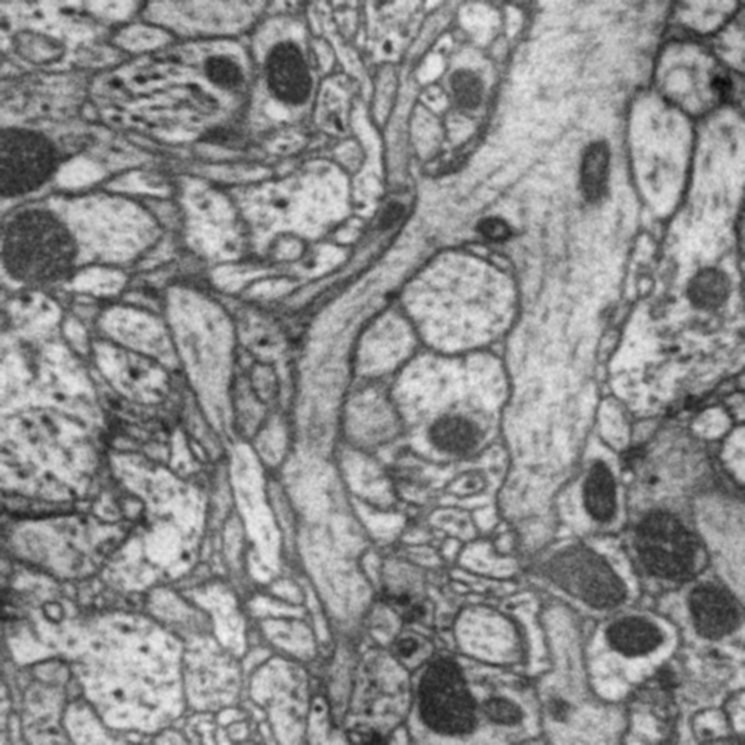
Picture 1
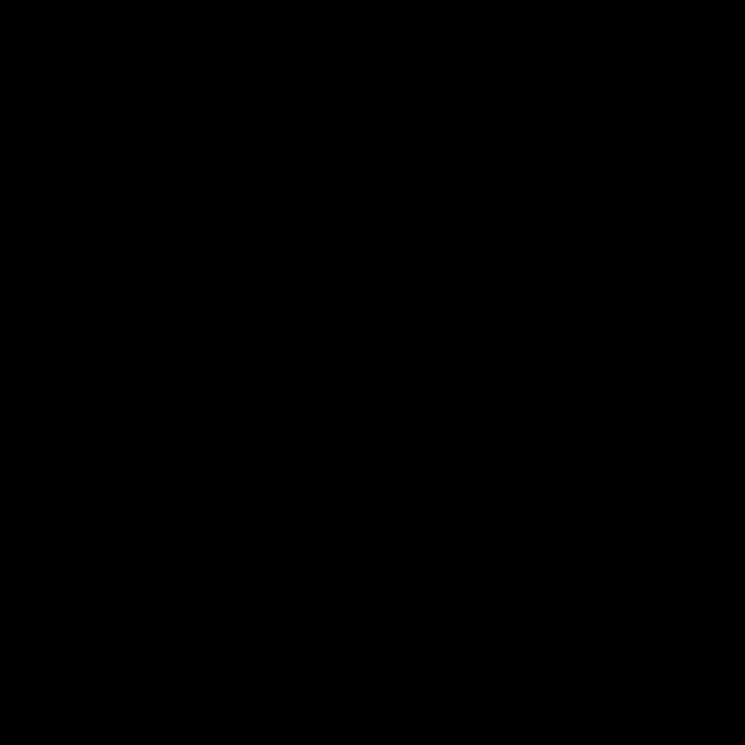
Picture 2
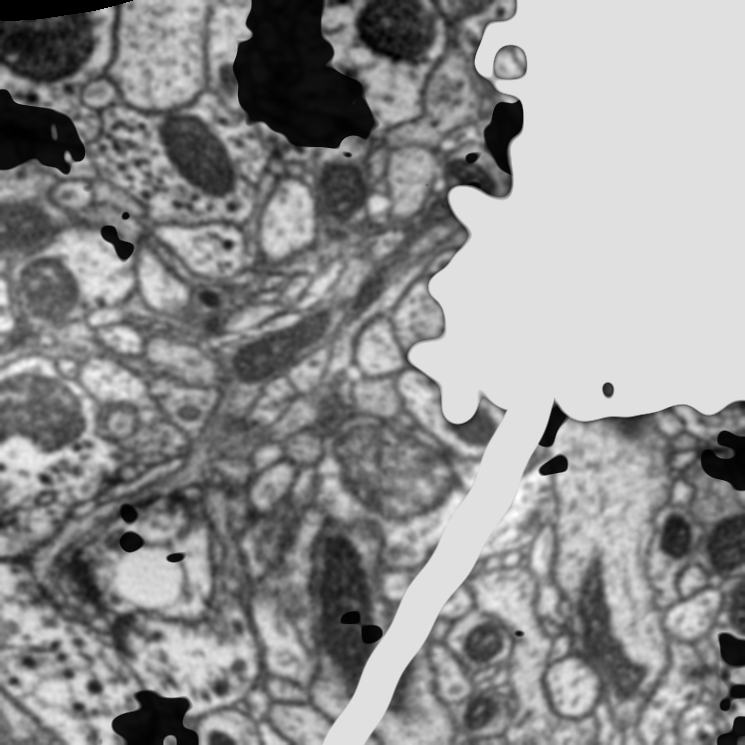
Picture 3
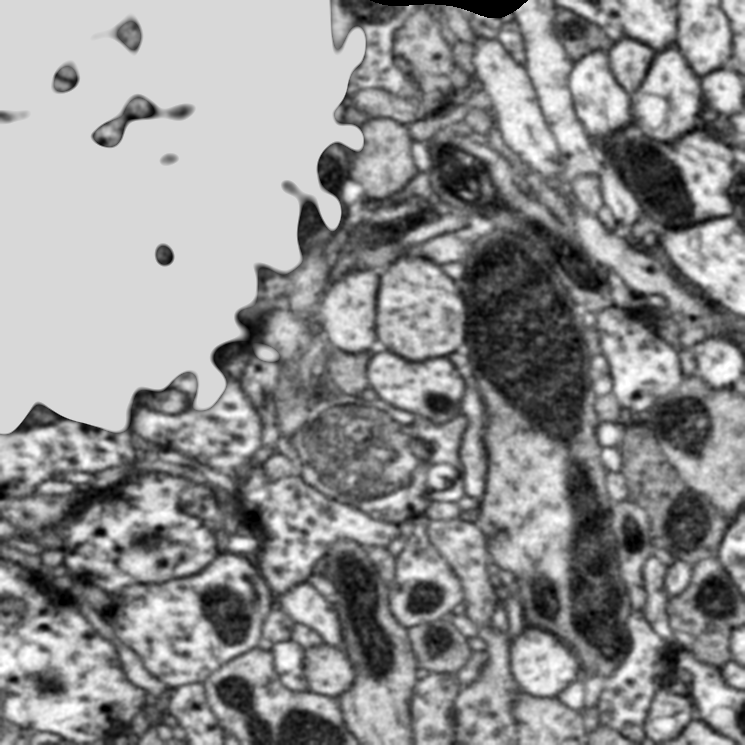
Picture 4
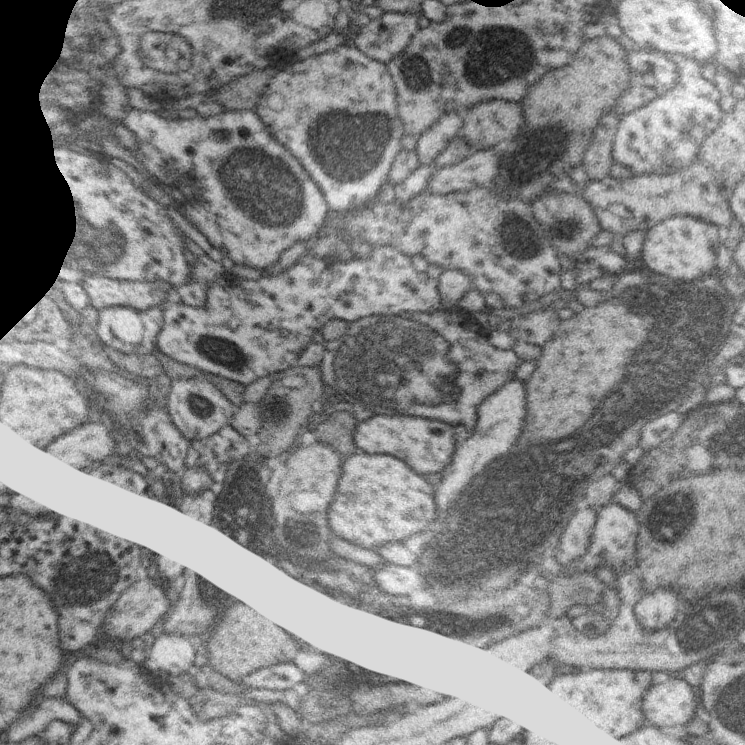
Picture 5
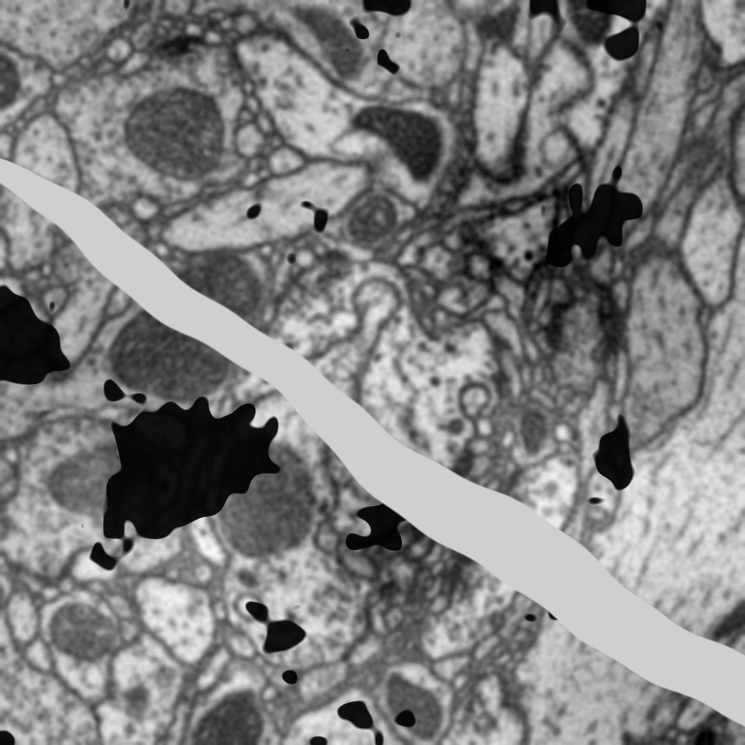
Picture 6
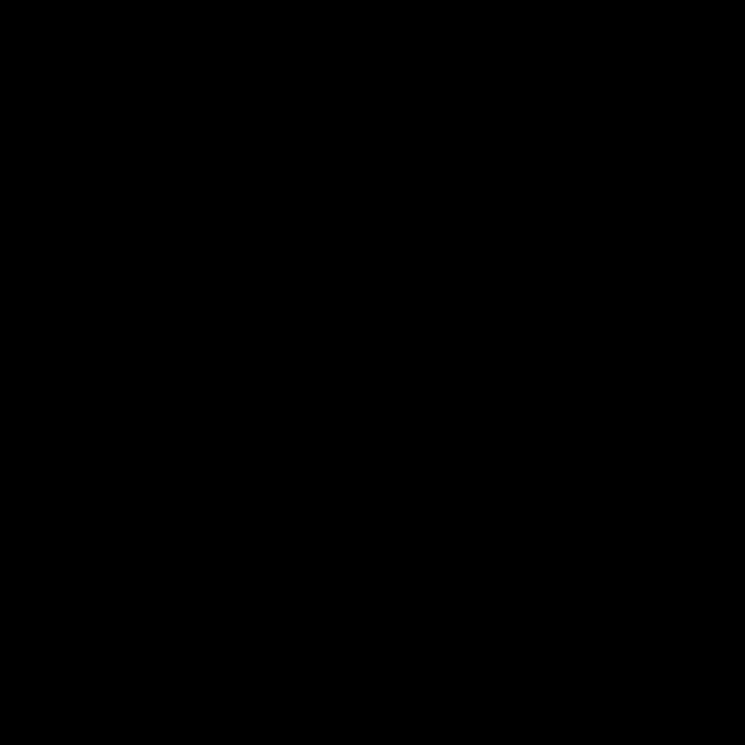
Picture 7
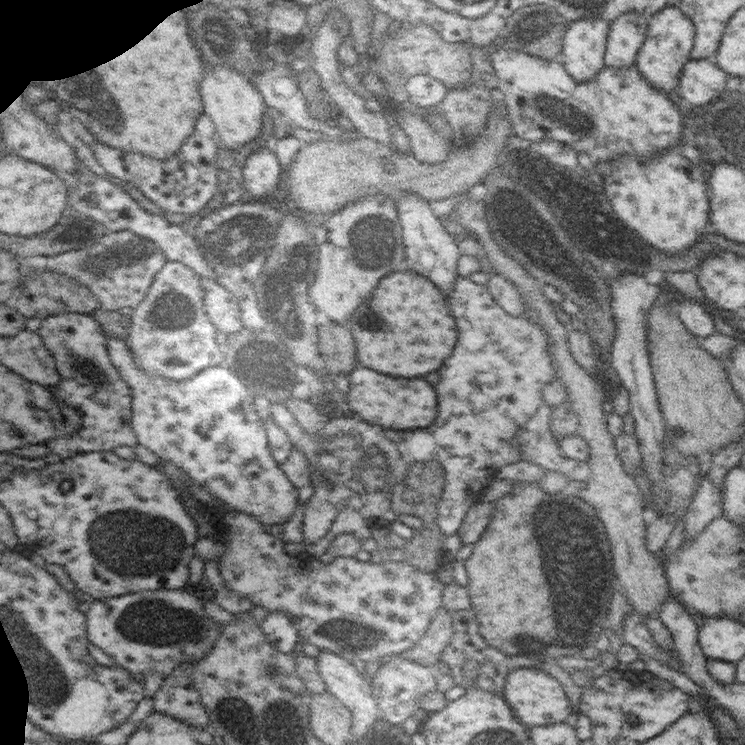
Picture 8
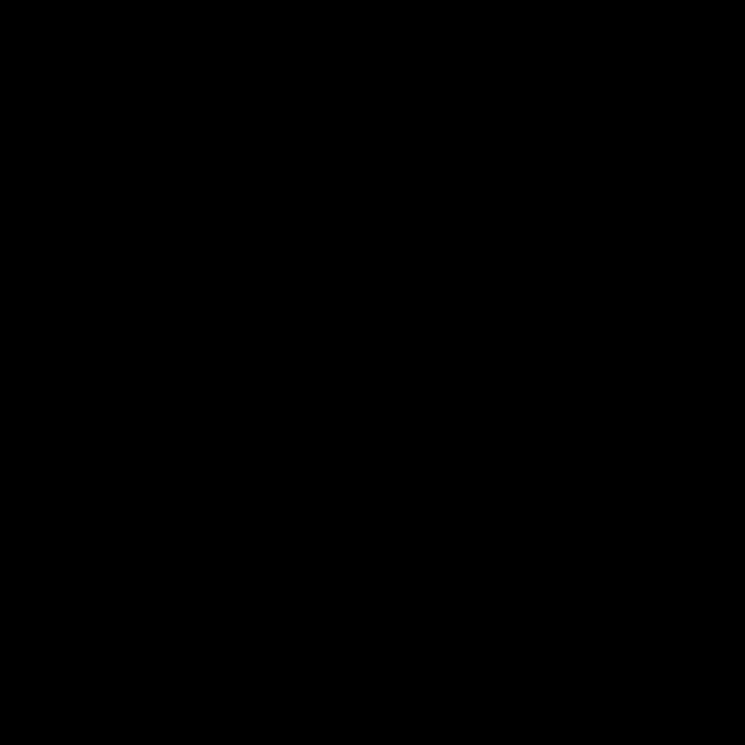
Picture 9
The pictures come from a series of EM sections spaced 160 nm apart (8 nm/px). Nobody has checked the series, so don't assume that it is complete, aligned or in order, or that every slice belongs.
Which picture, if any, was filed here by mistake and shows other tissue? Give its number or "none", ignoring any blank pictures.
6

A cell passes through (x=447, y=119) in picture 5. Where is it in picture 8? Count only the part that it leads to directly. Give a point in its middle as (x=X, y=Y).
(x=281, y=630)

